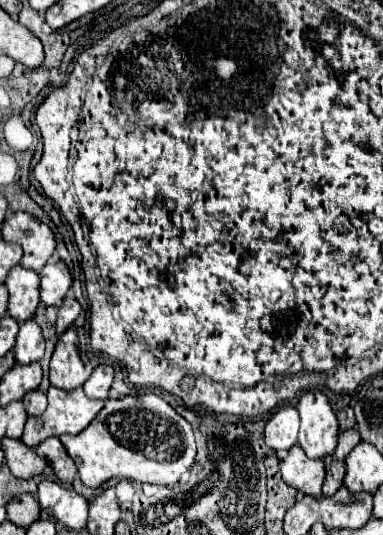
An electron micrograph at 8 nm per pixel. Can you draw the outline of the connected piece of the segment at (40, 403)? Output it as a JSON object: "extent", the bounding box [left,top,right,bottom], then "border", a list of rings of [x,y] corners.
{"extent":[23,389,47,415],"border":[[[39,389],[29,391],[29,393],[23,397],[23,405],[25,405],[25,411],[27,411],[29,415],[39,415],[39,413],[43,413],[45,407],[47,407],[47,395],[45,395],[43,391],[39,391]]]}

